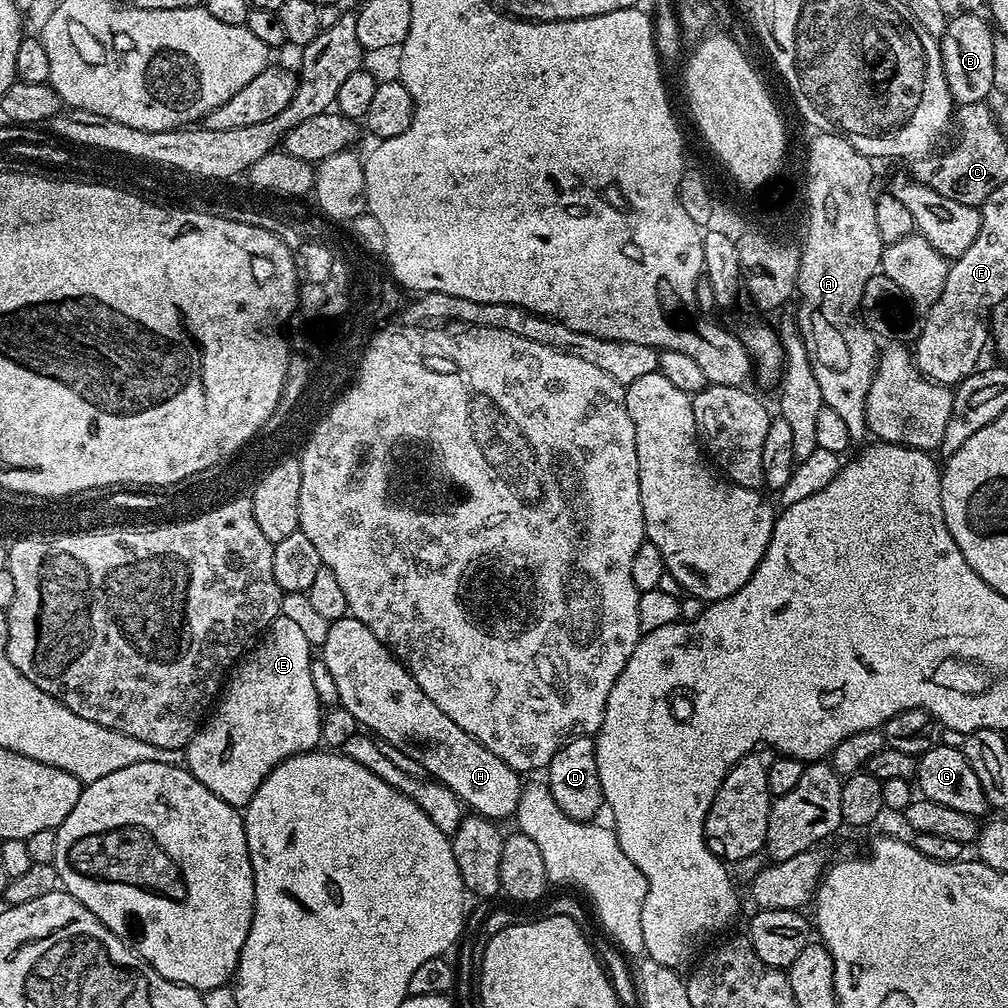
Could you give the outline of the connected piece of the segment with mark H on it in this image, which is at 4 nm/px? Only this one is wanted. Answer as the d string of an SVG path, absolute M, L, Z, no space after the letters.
M349 614L341 620L333 620L329 626L329 634L322 645L322 659L330 669L330 675L338 686L338 698L340 707L345 708L354 716L359 727L367 730L373 737L379 738L389 749L397 748L404 756L409 756L420 768L425 768L427 775L434 781L439 781L455 794L457 799L477 816L487 816L493 822L501 822L507 818L515 817L518 798L522 787L521 773L515 772L498 754L486 750L482 742L478 742L466 730L462 730L414 682L407 668L392 655L387 646L362 622L358 622L355 616Z

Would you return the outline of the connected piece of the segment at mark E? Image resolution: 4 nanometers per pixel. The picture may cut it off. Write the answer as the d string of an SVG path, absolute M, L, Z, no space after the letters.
M276 616L251 651L235 665L214 711L192 735L186 749L186 767L202 786L206 786L206 790L214 790L222 802L243 809L254 798L258 786L262 786L264 779L283 760L301 752L311 752L321 743L322 705L318 702L318 694L314 694L314 681L310 678L312 652L314 646L306 640L302 626L286 616Z

